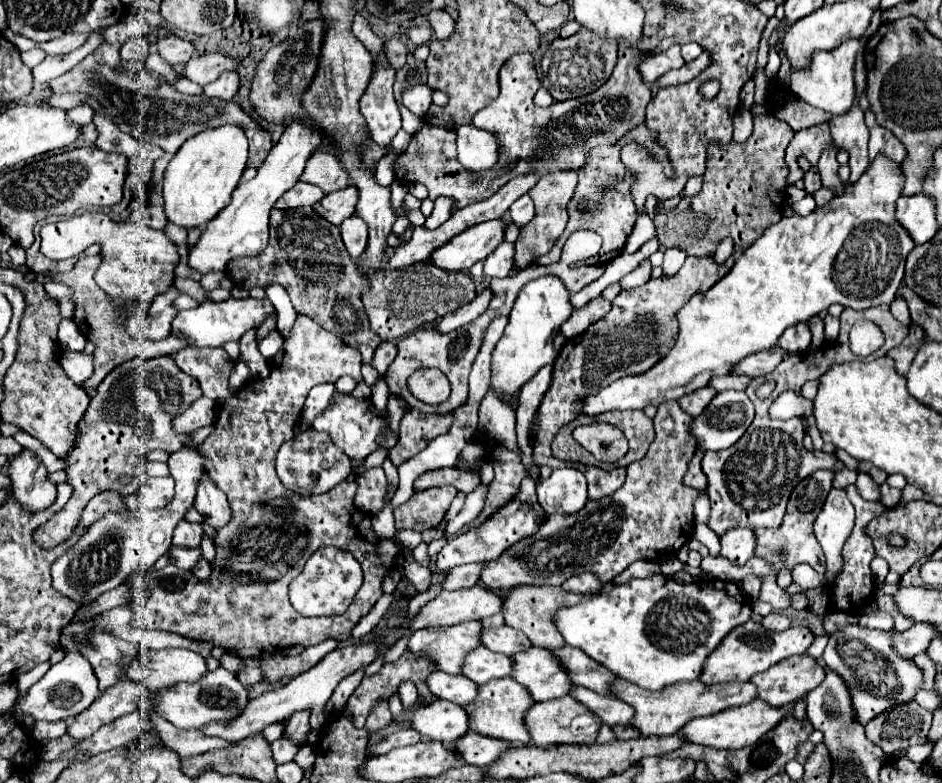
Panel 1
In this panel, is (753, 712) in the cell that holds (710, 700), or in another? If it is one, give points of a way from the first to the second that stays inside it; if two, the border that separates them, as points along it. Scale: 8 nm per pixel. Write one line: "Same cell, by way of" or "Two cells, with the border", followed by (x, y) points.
Two cells, with the border (678, 734), (679, 730), (689, 720), (701, 716), (712, 716), (717, 714), (717, 712), (725, 711), (727, 708), (748, 704), (757, 699)

